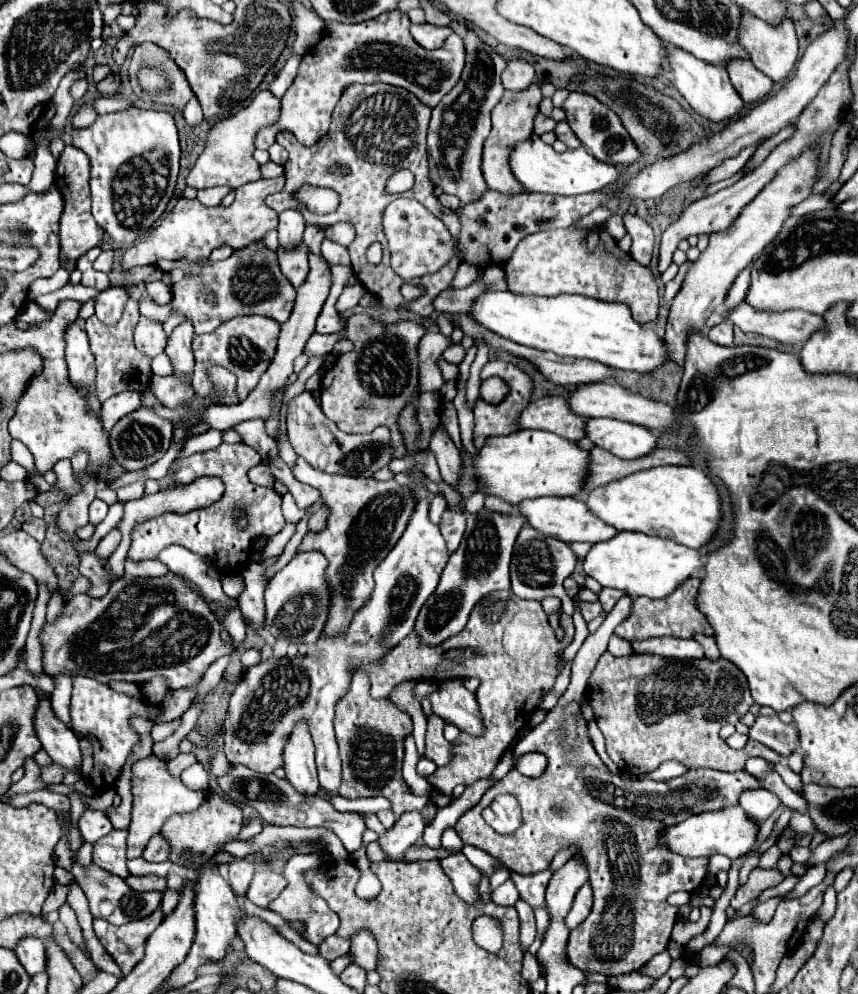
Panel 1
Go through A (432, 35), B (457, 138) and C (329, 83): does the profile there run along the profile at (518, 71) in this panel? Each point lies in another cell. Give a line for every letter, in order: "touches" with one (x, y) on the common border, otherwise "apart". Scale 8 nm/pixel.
A: apart
B: touches (501, 75)
C: apart

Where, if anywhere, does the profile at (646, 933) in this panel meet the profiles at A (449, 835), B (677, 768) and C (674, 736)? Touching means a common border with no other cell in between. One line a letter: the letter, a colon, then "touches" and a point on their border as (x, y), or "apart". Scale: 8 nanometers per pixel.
A: touches (458, 835)
B: touches (667, 779)
C: touches (716, 769)

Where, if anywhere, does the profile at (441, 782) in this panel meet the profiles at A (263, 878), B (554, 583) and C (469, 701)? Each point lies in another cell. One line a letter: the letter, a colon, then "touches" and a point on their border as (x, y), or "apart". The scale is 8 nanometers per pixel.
A: apart
B: touches (523, 598)
C: touches (481, 720)

